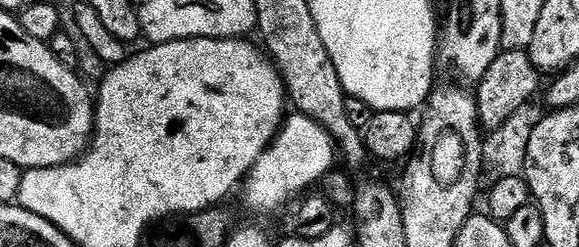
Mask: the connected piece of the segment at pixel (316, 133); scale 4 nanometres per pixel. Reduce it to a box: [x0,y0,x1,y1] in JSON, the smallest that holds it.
[244,113,336,215]

